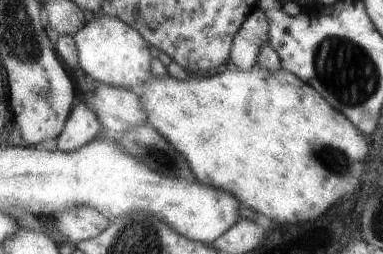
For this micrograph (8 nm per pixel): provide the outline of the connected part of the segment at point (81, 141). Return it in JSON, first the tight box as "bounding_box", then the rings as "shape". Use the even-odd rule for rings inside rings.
{"bounding_box":[56,102,107,152],"shape":[[[80,102],[70,114],[64,131],[56,139],[57,149],[73,152],[98,138],[102,131],[107,130],[97,112],[90,109],[85,102]]]}

